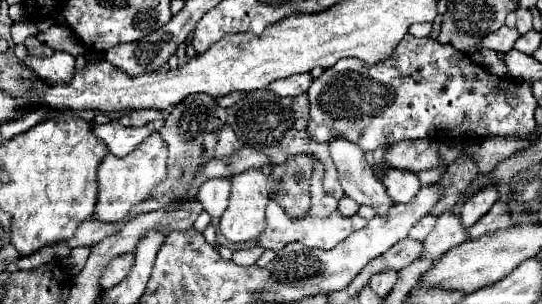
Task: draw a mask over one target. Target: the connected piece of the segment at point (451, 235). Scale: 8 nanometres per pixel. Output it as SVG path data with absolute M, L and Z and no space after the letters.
M443 212L441 216L437 216L437 226L433 228L433 232L425 238L423 258L437 260L447 250L455 248L457 244L461 244L465 240L469 240L469 236L461 224L459 214L457 212Z

